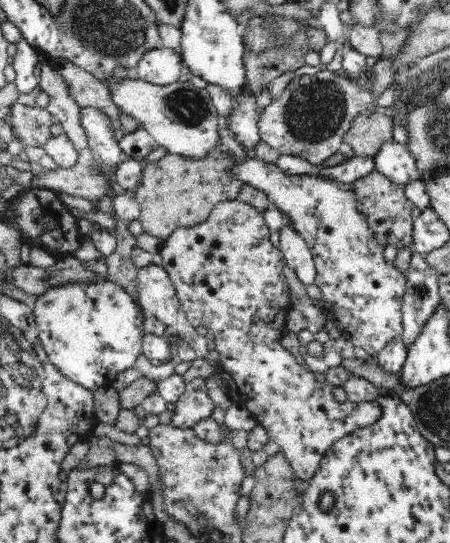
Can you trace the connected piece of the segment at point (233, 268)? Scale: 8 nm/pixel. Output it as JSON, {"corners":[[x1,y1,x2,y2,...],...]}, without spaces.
{"corners":[[238,198,220,202,205,222,176,228,163,240,159,252,162,268,174,284,188,321,203,332,212,332,211,337,220,354,215,373,233,391,233,401,247,408,255,422,266,430,269,440,279,445,297,479,308,482,319,470,330,446,354,430,377,422,382,417,382,408,375,400,337,401,333,397,333,386,317,381,316,373,308,365,297,362,295,356,281,345,281,332,291,310,291,294,283,275,283,253,273,247,263,215]]}

